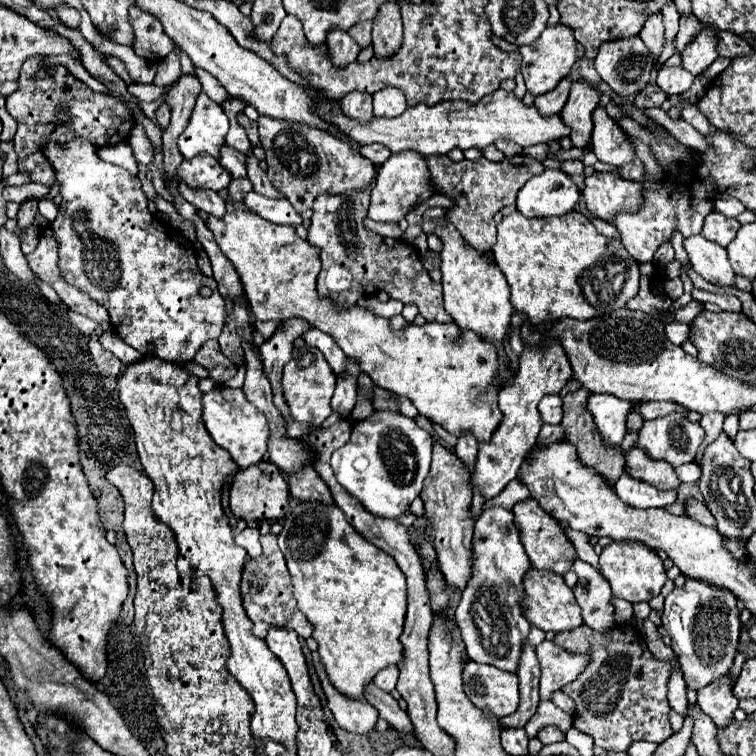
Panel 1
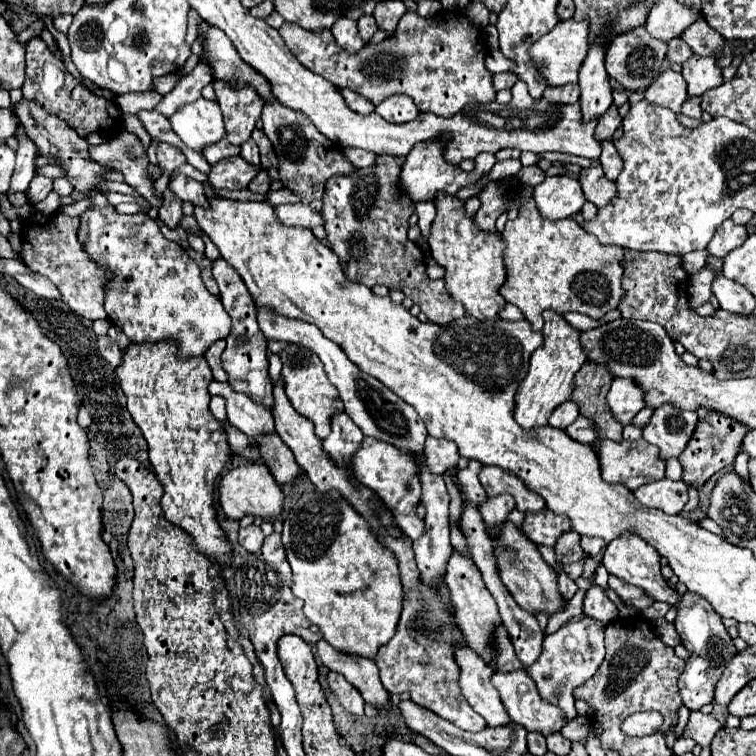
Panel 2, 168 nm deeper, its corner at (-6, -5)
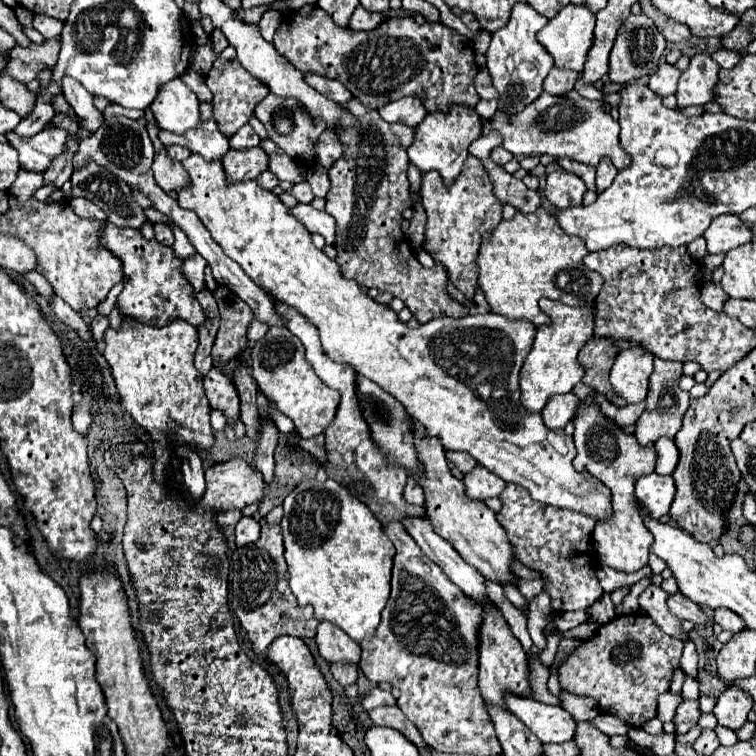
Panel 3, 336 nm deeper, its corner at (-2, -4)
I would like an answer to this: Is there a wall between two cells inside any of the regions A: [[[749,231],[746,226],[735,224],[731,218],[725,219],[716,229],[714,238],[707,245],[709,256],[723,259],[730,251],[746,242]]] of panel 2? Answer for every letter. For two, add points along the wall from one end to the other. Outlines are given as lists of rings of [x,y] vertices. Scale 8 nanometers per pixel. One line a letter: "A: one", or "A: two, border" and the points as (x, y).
A: one

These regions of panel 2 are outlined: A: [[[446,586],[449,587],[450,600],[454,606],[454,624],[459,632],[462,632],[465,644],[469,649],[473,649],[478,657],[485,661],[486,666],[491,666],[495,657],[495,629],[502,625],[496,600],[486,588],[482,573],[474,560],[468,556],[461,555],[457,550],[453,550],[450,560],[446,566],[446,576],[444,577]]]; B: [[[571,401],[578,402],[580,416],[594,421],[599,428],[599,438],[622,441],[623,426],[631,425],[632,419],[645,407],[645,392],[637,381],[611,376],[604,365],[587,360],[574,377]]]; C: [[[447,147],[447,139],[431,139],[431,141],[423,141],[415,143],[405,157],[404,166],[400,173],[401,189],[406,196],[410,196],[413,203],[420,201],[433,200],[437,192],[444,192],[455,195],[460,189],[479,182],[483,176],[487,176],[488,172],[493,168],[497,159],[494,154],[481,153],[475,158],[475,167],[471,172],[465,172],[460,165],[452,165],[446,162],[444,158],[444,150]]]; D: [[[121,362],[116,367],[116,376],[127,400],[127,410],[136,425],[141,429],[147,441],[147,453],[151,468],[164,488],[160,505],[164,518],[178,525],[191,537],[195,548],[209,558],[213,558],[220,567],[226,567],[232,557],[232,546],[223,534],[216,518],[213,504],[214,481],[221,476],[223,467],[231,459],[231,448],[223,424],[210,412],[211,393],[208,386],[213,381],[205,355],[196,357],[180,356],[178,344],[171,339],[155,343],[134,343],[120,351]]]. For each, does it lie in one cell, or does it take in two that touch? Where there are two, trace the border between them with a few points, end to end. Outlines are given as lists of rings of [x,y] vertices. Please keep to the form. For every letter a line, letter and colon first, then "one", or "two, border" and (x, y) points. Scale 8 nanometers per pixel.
A: one
B: two, border (613, 377), (606, 395), (606, 402), (612, 414), (623, 425)
C: one
D: one

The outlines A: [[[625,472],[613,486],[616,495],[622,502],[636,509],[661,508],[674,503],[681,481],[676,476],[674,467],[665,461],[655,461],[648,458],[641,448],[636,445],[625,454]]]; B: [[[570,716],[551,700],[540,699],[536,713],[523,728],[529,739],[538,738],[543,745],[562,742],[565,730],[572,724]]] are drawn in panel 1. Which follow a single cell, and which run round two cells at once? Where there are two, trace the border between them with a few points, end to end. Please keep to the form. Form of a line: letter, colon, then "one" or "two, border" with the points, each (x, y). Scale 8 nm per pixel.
A: two, border (625, 471), (638, 479), (648, 481), (662, 489), (668, 488), (676, 491)
B: two, border (564, 730), (550, 724), (542, 727), (535, 737)

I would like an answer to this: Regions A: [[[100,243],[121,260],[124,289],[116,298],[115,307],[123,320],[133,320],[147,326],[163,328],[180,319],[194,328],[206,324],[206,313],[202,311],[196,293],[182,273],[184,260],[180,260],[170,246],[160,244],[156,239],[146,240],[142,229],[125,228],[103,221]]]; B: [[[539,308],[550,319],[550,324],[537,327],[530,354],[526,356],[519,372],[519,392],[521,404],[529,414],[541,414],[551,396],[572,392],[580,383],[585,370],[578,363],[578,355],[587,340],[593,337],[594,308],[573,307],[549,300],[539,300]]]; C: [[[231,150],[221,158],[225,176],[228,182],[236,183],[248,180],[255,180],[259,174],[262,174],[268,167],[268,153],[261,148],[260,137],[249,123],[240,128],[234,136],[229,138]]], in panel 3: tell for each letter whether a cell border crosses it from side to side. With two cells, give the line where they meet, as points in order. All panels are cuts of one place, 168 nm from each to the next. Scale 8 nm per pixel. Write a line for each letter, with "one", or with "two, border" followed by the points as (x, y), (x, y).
A: one
B: one
C: two, border (260, 145), (242, 149), (231, 149)

